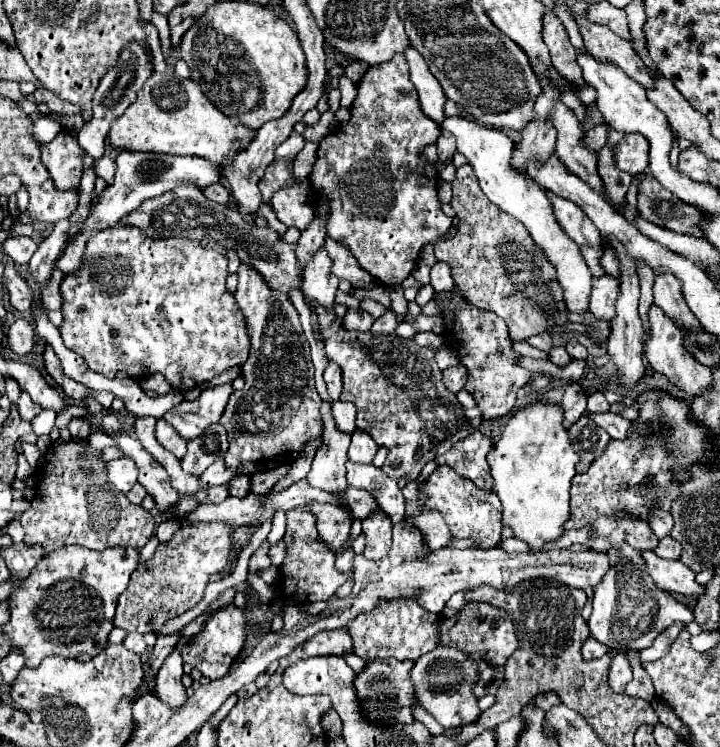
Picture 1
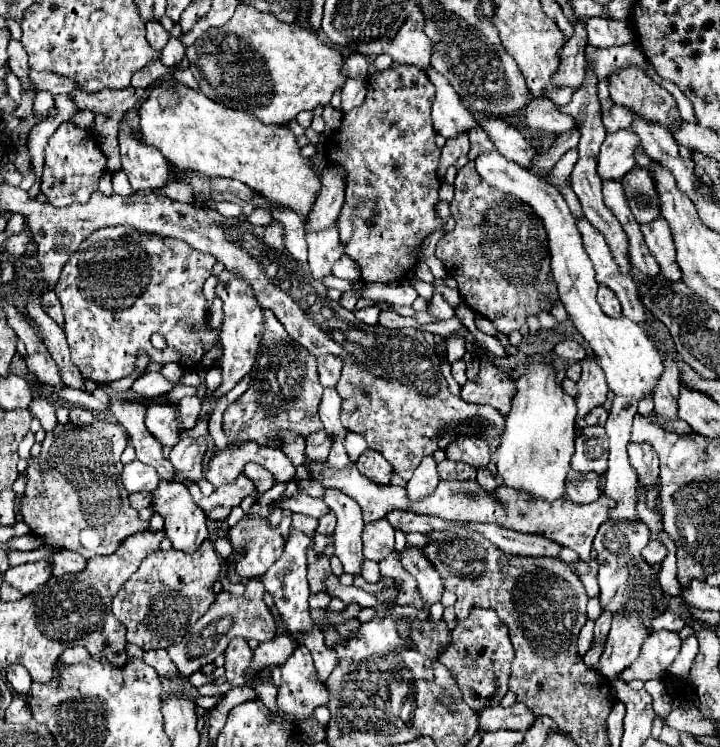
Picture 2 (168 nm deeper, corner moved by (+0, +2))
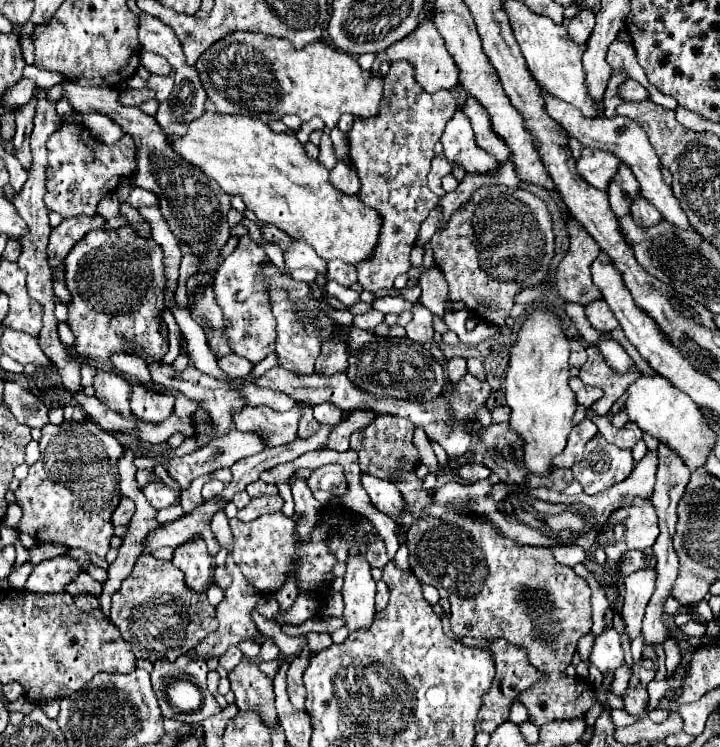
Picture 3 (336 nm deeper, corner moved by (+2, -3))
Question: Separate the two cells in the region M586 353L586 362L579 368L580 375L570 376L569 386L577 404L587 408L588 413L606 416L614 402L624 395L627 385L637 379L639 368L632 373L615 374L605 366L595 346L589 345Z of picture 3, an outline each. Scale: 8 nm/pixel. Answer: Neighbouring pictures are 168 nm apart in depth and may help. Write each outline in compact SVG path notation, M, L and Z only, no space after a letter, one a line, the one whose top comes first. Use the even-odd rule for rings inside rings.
M589 345L586 353L586 362L579 368L579 378L586 385L603 391L601 399L597 399L587 410L596 416L606 416L614 402L624 395L627 385L637 379L639 368L636 367L632 373L615 374L605 366L604 358L601 358L595 346Z
M570 376L569 386L574 391L577 404L584 406L585 408L590 407L597 399L601 399L603 391L598 387L592 387L586 385L580 380L579 376Z

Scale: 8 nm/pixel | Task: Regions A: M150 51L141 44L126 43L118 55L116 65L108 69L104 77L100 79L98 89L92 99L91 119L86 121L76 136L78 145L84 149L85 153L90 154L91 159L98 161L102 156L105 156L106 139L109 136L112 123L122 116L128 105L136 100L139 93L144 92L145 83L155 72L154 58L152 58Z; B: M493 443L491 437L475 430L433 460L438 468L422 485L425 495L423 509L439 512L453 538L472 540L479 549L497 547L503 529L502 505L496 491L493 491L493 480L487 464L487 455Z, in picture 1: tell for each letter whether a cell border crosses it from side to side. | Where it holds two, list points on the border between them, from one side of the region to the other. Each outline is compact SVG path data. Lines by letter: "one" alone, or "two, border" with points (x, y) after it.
A: one
B: two, border (438, 466), (447, 465), (482, 489), (492, 490)

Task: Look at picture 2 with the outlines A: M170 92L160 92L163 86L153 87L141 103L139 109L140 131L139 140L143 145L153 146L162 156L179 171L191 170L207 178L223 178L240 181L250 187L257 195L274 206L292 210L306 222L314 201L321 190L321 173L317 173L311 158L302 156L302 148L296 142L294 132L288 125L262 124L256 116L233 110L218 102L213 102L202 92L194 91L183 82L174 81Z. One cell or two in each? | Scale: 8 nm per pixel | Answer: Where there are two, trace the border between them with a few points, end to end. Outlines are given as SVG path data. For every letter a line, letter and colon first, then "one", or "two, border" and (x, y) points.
A: one

